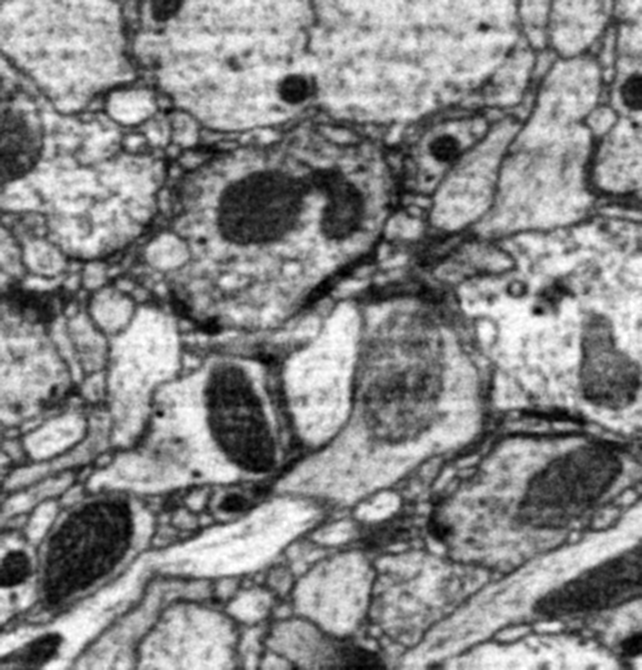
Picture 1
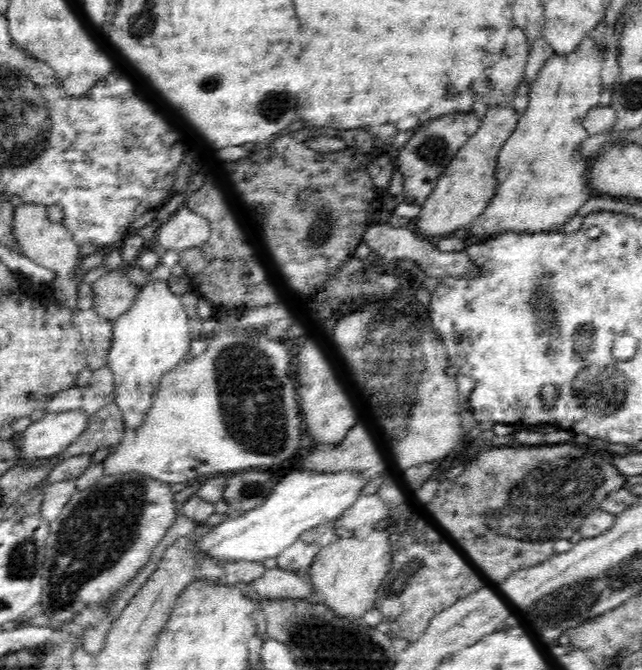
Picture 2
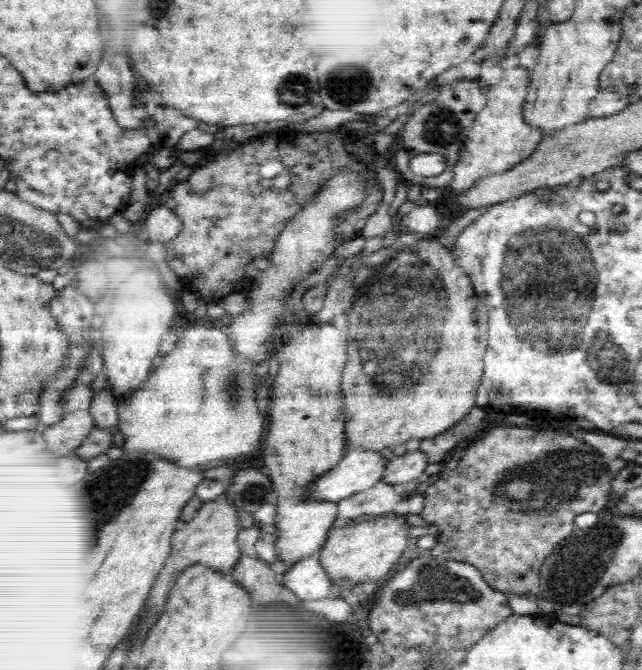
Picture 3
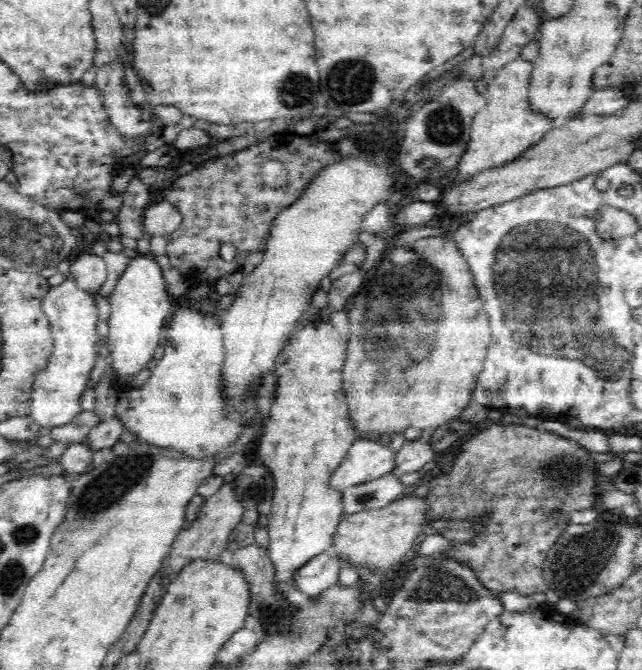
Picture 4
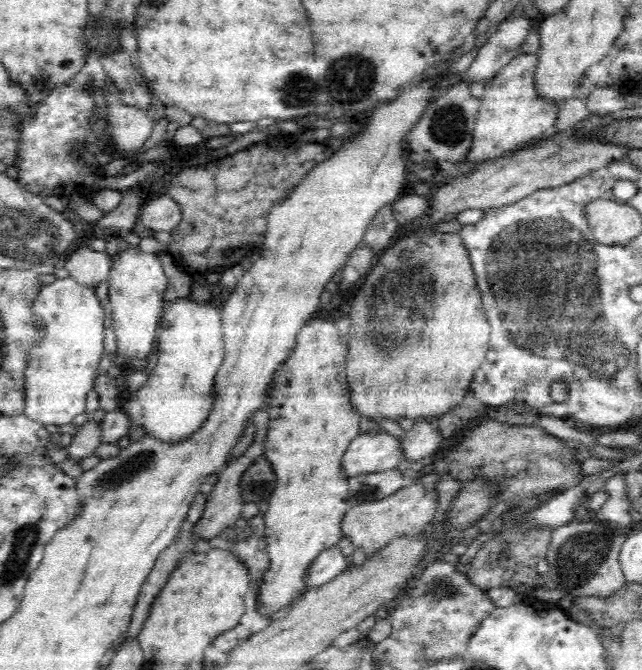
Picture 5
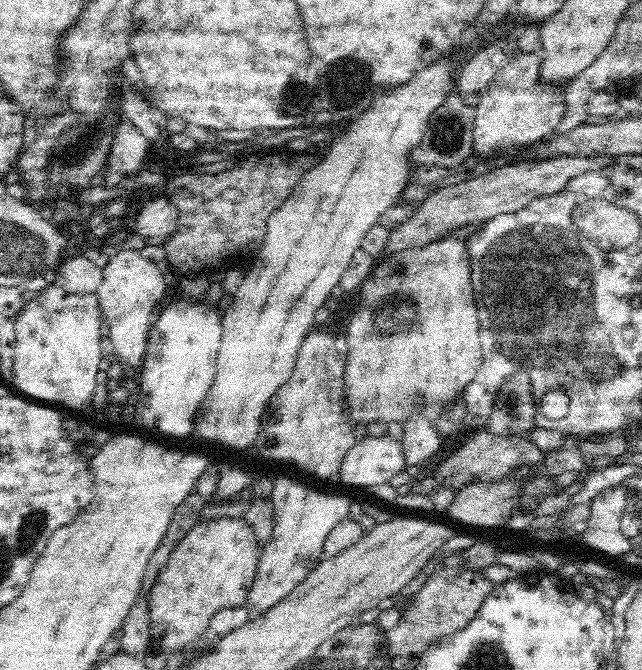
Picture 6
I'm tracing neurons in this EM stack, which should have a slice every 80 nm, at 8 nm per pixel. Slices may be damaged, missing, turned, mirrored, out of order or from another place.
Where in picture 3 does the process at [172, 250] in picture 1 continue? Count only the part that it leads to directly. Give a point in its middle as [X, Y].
[161, 225]

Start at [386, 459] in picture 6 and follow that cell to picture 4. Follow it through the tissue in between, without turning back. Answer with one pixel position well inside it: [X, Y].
[367, 460]

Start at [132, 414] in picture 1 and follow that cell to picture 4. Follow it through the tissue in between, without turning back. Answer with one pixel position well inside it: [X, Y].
[140, 305]

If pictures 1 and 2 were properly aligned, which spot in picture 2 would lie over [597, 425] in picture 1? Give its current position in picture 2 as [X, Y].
[584, 435]

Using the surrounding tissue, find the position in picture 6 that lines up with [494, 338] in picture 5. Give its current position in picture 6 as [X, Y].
[489, 352]

